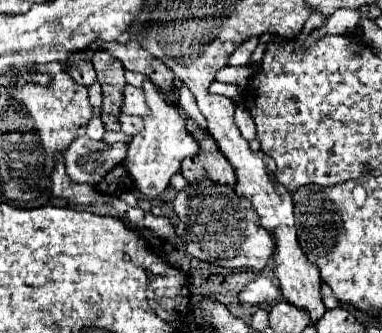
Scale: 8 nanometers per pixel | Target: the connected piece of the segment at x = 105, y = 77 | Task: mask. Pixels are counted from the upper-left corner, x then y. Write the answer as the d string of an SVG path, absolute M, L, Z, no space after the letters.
M94 52L92 58L94 70L98 74L98 82L102 86L102 122L106 130L120 130L118 116L122 114L122 94L124 94L124 66L116 58L112 58L108 52Z

